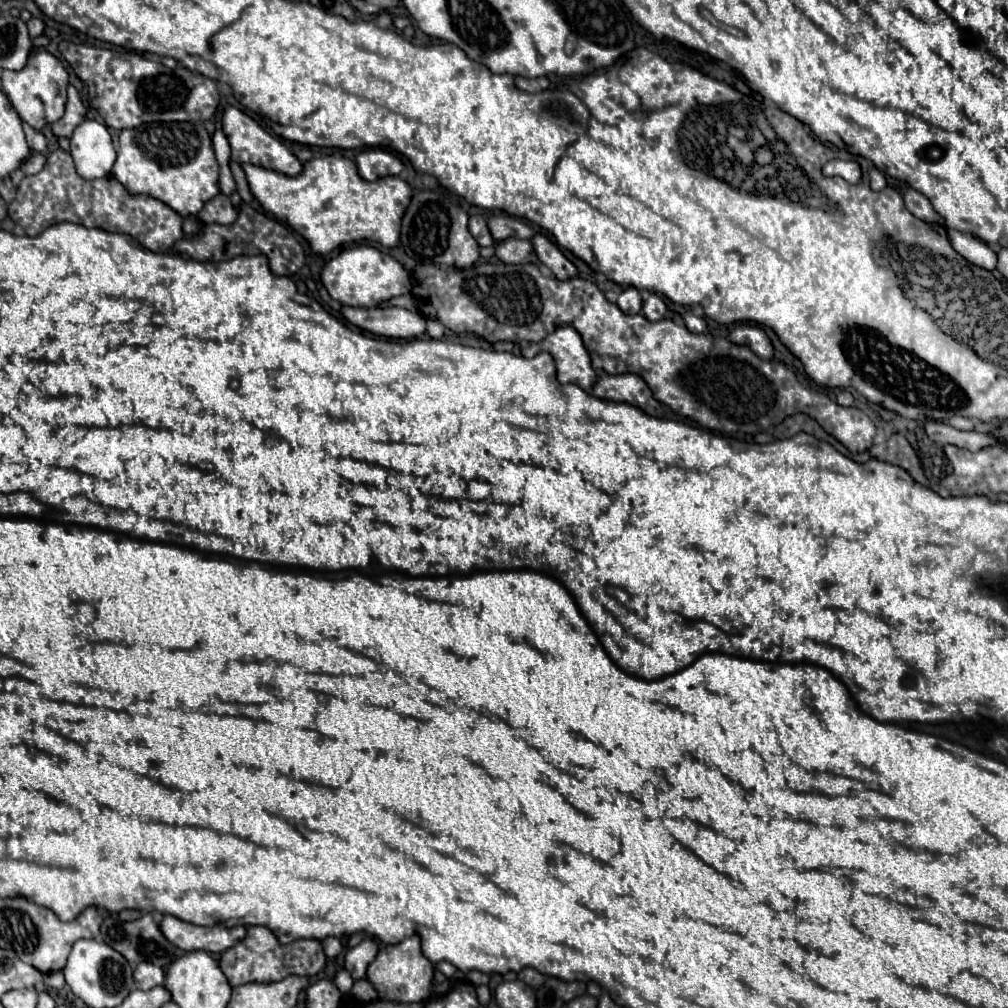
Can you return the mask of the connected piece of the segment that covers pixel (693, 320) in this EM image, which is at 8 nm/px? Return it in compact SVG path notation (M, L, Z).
M688 311L684 315L684 325L692 333L704 333L704 329L706 329L706 321L702 317L696 317L692 311Z

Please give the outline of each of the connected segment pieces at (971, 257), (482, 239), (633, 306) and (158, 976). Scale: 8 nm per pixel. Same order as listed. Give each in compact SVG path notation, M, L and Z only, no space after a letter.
M948 229L948 237L952 241L952 247L972 265L978 265L988 271L996 269L996 253L982 239L968 233L960 233L956 229Z
M482 215L470 217L468 229L470 229L472 237L476 239L476 243L478 243L480 247L490 247L490 245L494 245L494 239L492 239L492 235L490 235L490 231L488 231L488 225L486 225L486 219L484 219Z
M630 287L630 289L624 289L616 301L616 305L624 311L624 313L640 313L642 311L642 297L640 297L640 291Z
M142 961L134 969L134 983L138 989L152 989L156 985L164 985L164 971L148 961Z

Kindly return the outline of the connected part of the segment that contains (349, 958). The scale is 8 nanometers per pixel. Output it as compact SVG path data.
M364 939L362 943L358 943L356 947L352 947L346 953L346 963L344 965L350 971L354 981L366 977L366 969L374 961L376 953L378 953L378 945L376 945L374 939Z

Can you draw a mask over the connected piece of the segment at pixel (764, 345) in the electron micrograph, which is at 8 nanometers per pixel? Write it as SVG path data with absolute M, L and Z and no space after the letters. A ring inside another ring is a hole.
M756 325L734 327L732 333L730 333L730 341L736 343L736 345L746 345L758 357L764 357L764 359L772 359L772 355L774 355L774 347L772 347L770 339L766 337L764 329L756 327Z

